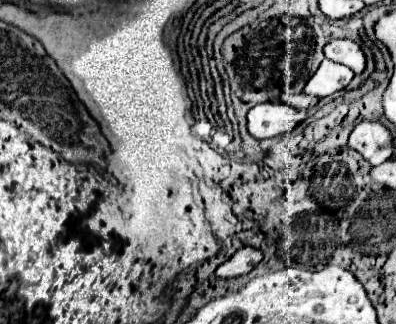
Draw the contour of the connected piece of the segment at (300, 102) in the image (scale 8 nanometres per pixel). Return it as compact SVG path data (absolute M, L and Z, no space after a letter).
M284 93L280 99L282 99L284 103L288 103L288 105L292 105L292 107L298 109L298 111L308 111L310 107L314 107L314 105L318 103L318 99L314 99L314 97L310 97L310 95L304 95L304 93L300 93L300 95Z

